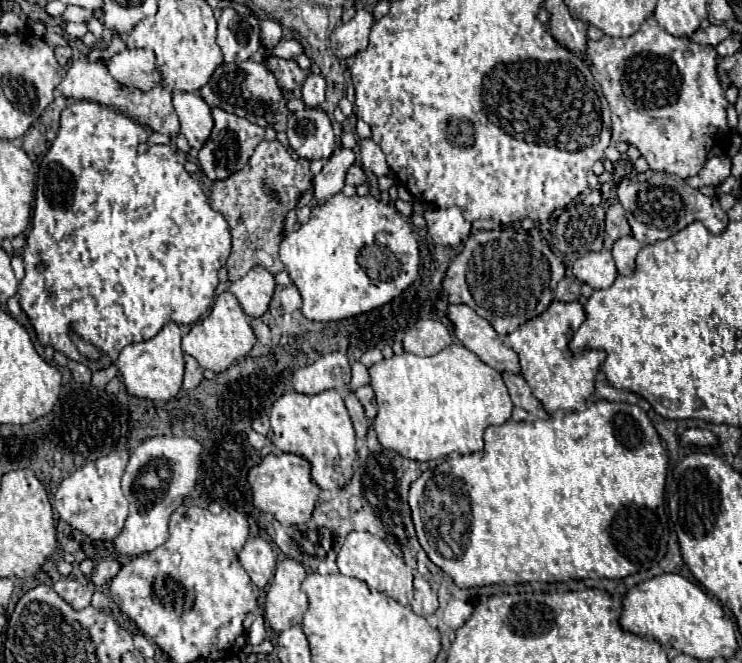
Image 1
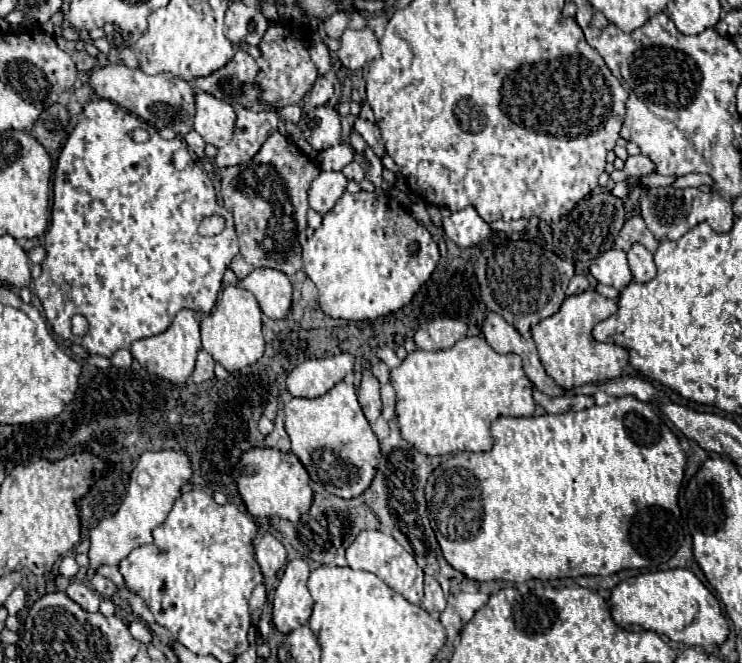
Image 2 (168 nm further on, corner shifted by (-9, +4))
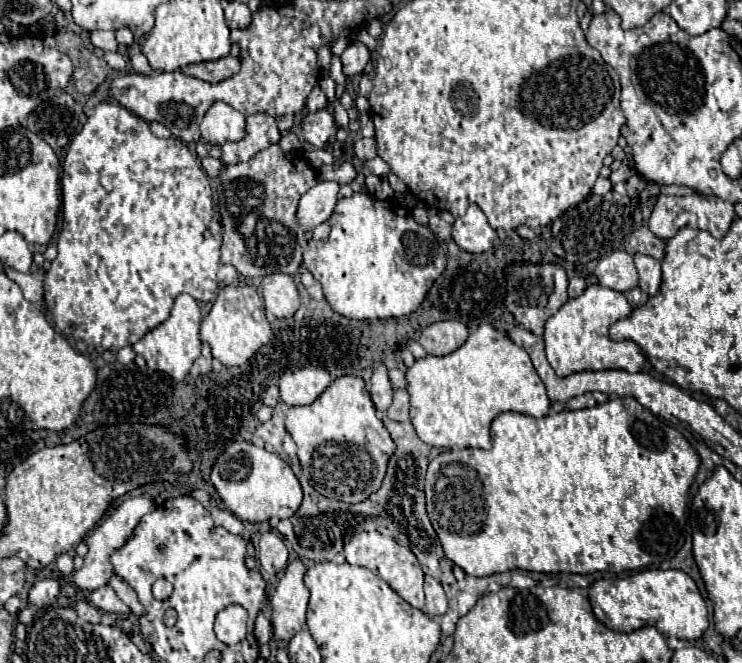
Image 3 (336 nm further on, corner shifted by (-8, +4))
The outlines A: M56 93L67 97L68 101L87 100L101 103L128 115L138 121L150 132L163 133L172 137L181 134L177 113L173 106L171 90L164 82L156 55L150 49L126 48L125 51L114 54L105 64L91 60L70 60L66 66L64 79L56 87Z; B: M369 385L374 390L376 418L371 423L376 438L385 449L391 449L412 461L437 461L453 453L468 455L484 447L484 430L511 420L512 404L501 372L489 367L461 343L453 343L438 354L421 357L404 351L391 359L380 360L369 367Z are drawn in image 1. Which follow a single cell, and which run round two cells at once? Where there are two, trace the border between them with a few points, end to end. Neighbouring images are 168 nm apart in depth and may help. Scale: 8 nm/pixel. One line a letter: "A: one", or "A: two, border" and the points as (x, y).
A: two, border (105, 64), (111, 76), (122, 84), (144, 92), (152, 90), (157, 85), (166, 88)
B: one

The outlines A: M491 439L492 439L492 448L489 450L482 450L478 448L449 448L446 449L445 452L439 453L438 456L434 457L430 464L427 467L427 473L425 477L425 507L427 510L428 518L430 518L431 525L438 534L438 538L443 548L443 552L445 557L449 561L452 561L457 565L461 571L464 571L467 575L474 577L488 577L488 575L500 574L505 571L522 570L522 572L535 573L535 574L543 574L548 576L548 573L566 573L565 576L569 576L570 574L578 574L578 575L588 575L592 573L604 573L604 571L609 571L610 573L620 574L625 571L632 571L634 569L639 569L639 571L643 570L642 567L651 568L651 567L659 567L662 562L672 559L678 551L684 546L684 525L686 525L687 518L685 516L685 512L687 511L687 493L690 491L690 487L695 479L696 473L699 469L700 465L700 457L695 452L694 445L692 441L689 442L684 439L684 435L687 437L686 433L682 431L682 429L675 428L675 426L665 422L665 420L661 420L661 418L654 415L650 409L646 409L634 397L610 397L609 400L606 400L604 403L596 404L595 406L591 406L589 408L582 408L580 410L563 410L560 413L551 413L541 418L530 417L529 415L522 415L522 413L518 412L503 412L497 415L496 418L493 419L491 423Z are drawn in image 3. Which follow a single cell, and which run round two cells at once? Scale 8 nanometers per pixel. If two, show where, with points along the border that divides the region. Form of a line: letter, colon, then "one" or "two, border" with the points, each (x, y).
A: one

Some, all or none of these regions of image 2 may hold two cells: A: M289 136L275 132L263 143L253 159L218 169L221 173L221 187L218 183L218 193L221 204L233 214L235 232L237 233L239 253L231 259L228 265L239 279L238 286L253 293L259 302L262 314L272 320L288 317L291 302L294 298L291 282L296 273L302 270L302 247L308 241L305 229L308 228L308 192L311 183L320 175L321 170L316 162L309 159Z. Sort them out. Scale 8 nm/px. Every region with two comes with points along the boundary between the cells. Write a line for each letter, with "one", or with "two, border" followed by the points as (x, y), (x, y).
A: two, border (292, 279), (276, 268), (261, 266), (254, 268), (239, 280)

